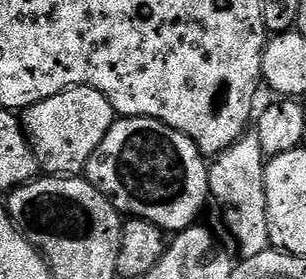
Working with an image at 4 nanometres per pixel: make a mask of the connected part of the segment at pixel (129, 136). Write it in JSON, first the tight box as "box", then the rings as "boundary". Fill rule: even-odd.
{"box":[85,117,209,231],"boundary":[[[119,117],[101,139],[97,151],[89,159],[85,179],[101,195],[105,195],[120,214],[140,221],[152,221],[164,231],[182,231],[191,228],[200,220],[203,208],[209,205],[207,171],[209,165],[199,148],[181,131],[169,127],[152,117]]]}

